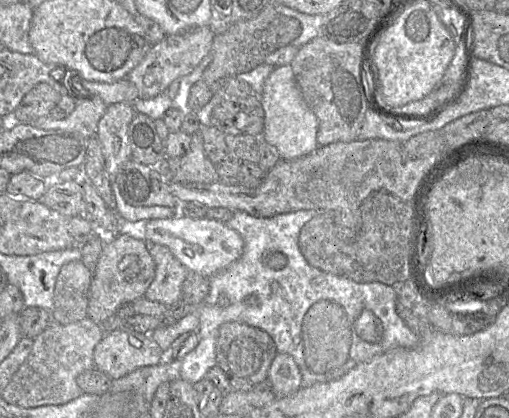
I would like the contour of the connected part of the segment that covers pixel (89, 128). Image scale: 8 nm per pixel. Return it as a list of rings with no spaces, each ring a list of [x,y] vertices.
[[[88,97],[86,99],[78,101],[75,109],[71,112],[70,115],[63,119],[55,119],[51,116],[43,116],[40,118],[35,119],[34,121],[19,121],[19,122],[31,122],[33,126],[41,129],[61,129],[70,132],[78,132],[85,137],[91,137],[96,135],[97,127],[99,124],[100,119],[104,115],[105,111],[107,110],[108,105],[100,98],[100,97]]]

